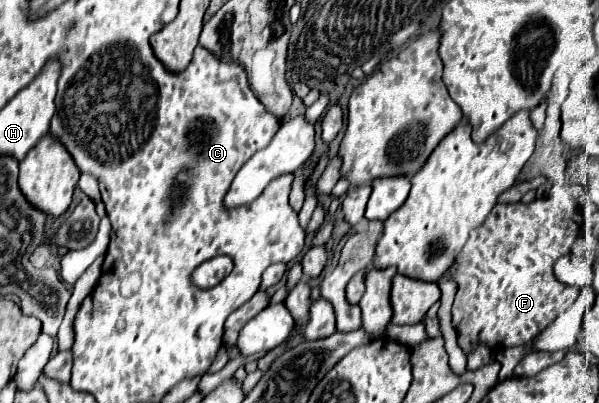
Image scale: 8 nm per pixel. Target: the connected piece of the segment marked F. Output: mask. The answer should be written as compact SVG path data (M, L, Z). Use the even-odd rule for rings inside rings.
M536 199L530 205L500 203L492 209L492 215L488 215L484 225L472 231L464 249L444 271L444 277L450 277L458 287L452 305L452 327L456 329L458 345L466 355L470 355L478 343L488 345L494 352L514 345L524 345L532 341L544 327L548 327L562 309L570 307L578 299L580 291L576 287L560 283L558 279L554 279L552 273L554 263L560 257L572 253L578 233L578 223L564 215L548 199Z

